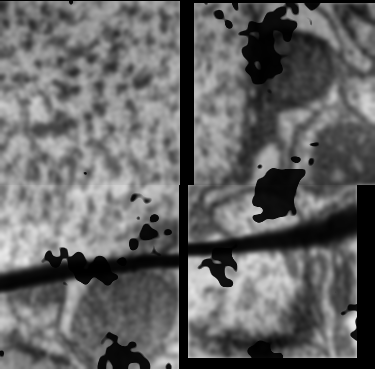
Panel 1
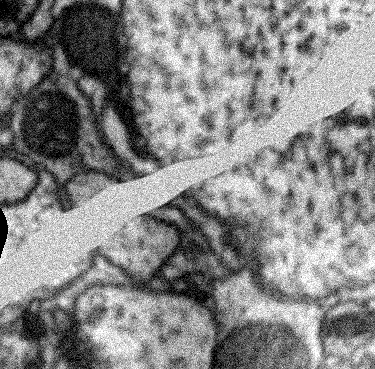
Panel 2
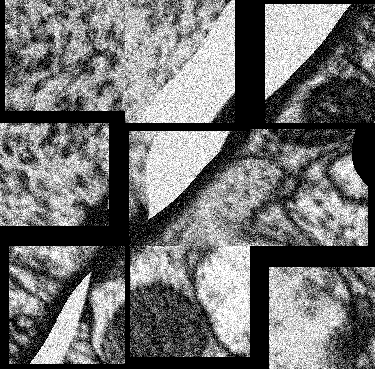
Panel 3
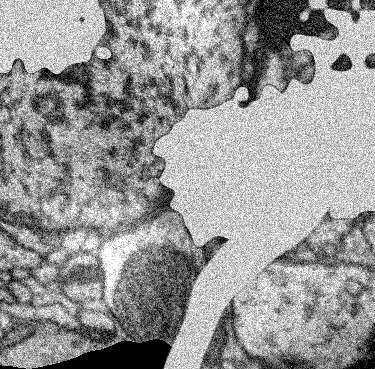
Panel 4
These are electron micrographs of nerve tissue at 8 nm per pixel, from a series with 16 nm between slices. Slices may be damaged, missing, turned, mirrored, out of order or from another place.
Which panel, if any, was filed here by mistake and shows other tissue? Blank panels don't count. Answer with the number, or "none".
none

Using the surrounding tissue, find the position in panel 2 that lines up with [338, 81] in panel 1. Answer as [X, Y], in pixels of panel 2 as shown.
[56, 48]

